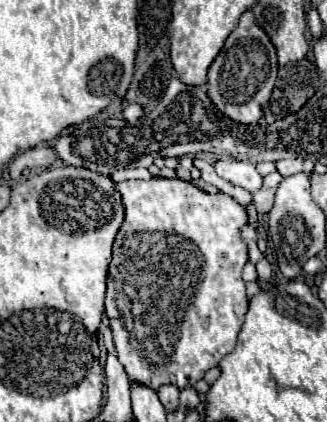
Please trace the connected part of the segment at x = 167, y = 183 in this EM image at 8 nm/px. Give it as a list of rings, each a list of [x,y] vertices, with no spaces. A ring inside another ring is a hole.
[[[151,178],[151,180],[127,180],[115,184],[117,192],[121,194],[123,206],[125,206],[125,220],[117,232],[115,244],[113,244],[113,258],[109,264],[109,276],[107,276],[107,298],[105,298],[105,310],[111,320],[113,340],[117,348],[117,356],[121,364],[125,366],[125,372],[129,380],[141,382],[157,390],[163,384],[175,384],[177,388],[193,386],[197,384],[205,372],[221,362],[223,356],[227,356],[235,344],[237,336],[241,332],[241,324],[245,322],[245,312],[249,308],[249,302],[245,298],[245,282],[241,280],[243,266],[247,264],[247,242],[241,238],[241,230],[247,224],[247,212],[245,208],[233,200],[227,194],[209,194],[195,184],[181,180],[181,178]]]

